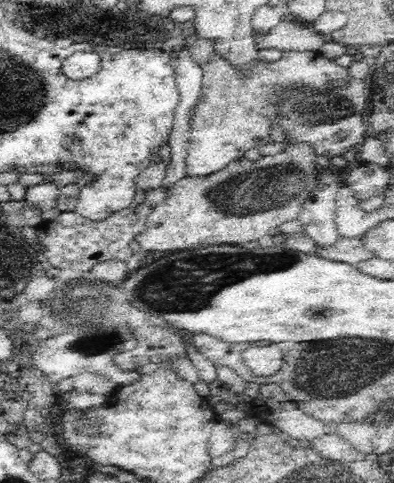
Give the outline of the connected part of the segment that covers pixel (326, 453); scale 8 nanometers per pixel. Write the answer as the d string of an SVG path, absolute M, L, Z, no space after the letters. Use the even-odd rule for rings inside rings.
M325 435L311 439L309 447L323 460L339 461L342 463L364 460L365 453L354 449L340 436Z

